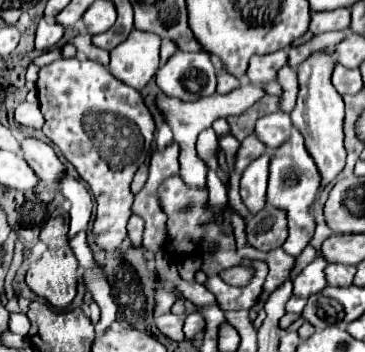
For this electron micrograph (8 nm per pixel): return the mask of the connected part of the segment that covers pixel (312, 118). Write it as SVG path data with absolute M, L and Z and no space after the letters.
M321 51L311 55L307 61L299 65L299 97L297 105L291 111L291 121L305 137L305 147L313 157L319 175L321 175L321 189L329 185L345 167L345 147L343 147L343 99L331 85L331 71L333 71L333 53Z

